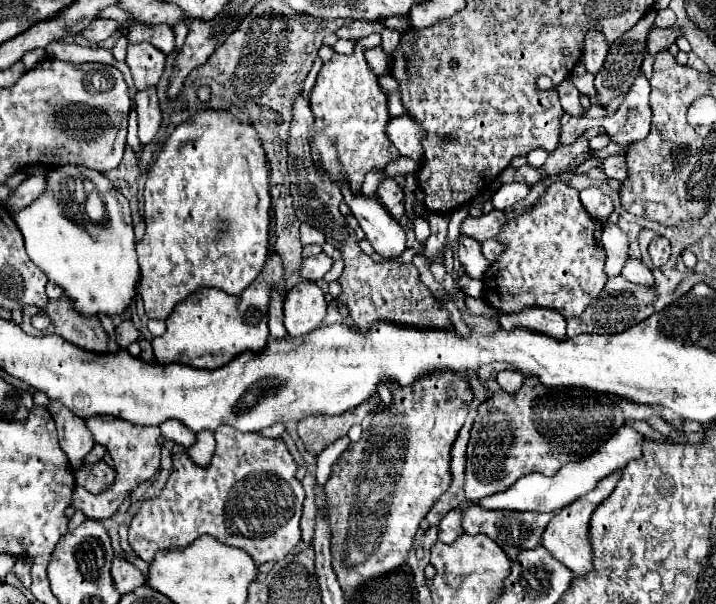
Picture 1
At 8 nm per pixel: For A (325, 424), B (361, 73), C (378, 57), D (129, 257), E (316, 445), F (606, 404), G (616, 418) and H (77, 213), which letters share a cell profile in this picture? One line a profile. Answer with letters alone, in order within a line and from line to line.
A E
B
C
D H
F G

